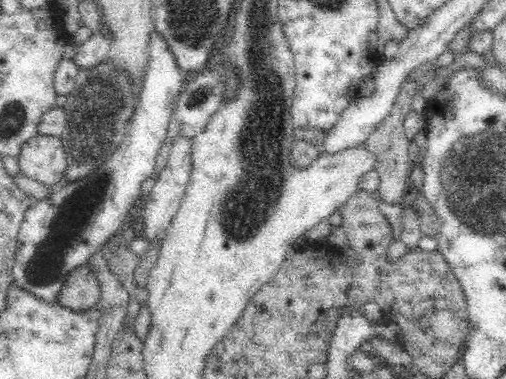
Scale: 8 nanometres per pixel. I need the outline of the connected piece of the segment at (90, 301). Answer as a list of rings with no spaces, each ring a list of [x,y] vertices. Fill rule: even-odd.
[[[85,264],[70,270],[57,291],[57,302],[74,312],[84,313],[96,307],[100,297],[95,277]]]

